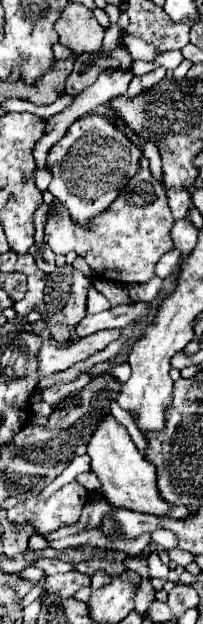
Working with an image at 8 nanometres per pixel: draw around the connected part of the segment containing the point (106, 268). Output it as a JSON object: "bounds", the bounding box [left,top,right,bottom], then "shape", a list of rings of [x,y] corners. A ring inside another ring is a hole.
{"bounds":[45,169,173,285],"shape":[[[149,169],[137,171],[133,179],[125,185],[121,195],[109,211],[97,215],[97,219],[89,219],[89,227],[81,227],[73,223],[65,205],[55,203],[55,215],[45,223],[45,243],[49,243],[55,255],[67,255],[75,251],[81,255],[87,265],[97,273],[97,277],[121,285],[145,283],[155,277],[157,261],[173,249],[173,241],[169,239],[169,229],[173,225],[171,209],[167,205],[167,197],[163,185],[153,179]]]}

